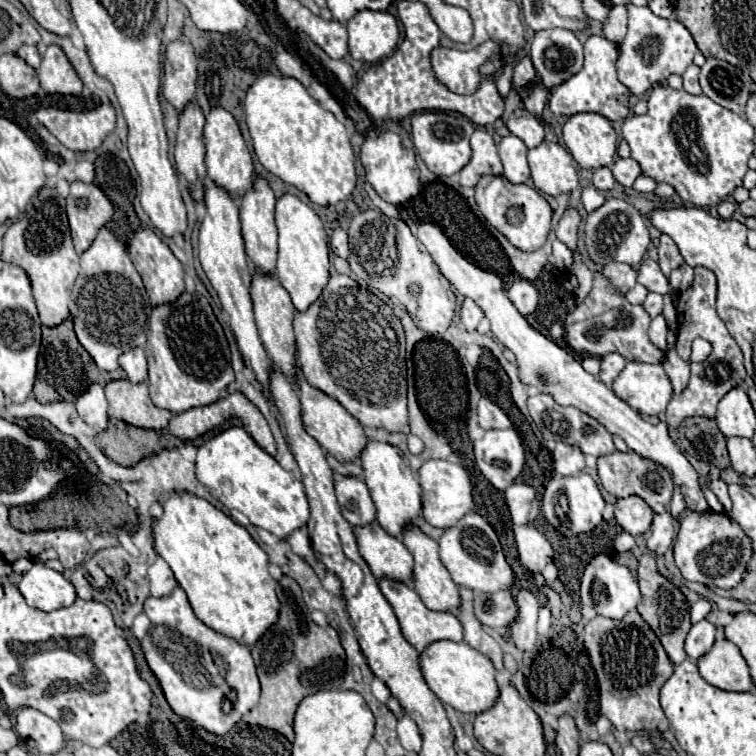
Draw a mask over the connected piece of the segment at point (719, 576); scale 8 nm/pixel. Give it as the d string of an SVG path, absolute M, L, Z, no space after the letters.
M687 511L687 515L681 519L681 527L673 543L673 555L675 565L679 567L681 575L687 581L697 581L707 587L731 589L741 583L749 557L753 555L753 549L743 529L727 515L713 511L709 513Z

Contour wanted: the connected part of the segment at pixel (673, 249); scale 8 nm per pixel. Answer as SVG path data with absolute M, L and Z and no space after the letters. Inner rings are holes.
M663 233L663 235L659 237L659 241L661 241L661 243L659 243L659 265L661 265L663 273L669 275L673 269L684 263L684 259L681 257L681 253L679 253L675 241L673 241L669 235Z

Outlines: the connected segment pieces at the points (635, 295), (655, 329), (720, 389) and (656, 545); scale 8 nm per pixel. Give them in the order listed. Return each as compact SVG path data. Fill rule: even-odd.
M635 285L635 287L625 295L625 299L627 299L629 303L637 303L637 305L641 305L641 303L645 301L647 293L649 293L649 291L647 291L643 285Z
M663 315L655 317L651 321L651 327L649 327L649 339L655 347L659 349L665 349L665 337L667 337L667 321Z
M695 267L695 279L689 289L681 291L677 295L677 321L679 321L679 335L677 335L677 353L683 361L691 365L691 377L687 387L681 395L673 395L669 401L669 407L665 411L665 423L669 429L677 429L683 419L687 417L715 417L715 407L721 401L721 397L731 391L735 385L739 385L747 373L743 367L743 353L739 345L735 345L735 339L729 335L727 327L719 319L715 311L715 295L717 295L717 281L715 273L705 267ZM703 337L711 343L713 351L703 363L691 363L691 343L693 339Z
M665 511L661 515L655 515L651 523L651 535L645 541L647 551L655 555L665 555L665 551L673 543L673 533L675 533L675 519L671 517L671 513Z

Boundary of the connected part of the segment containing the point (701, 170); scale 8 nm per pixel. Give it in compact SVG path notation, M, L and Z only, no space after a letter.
M655 85L649 93L649 111L645 115L627 117L621 129L623 139L631 147L631 159L641 167L641 175L657 183L669 183L675 193L695 207L719 205L735 187L743 183L747 161L753 155L753 127L737 113L717 105L707 95L691 95L685 89L671 89L669 85Z

